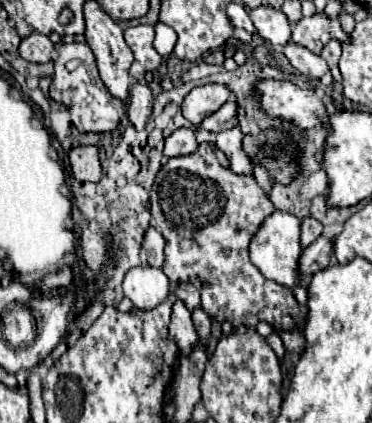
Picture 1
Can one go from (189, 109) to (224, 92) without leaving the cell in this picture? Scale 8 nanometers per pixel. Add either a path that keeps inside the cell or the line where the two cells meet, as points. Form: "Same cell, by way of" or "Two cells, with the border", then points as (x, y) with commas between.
Same cell, by way of (207, 104)

